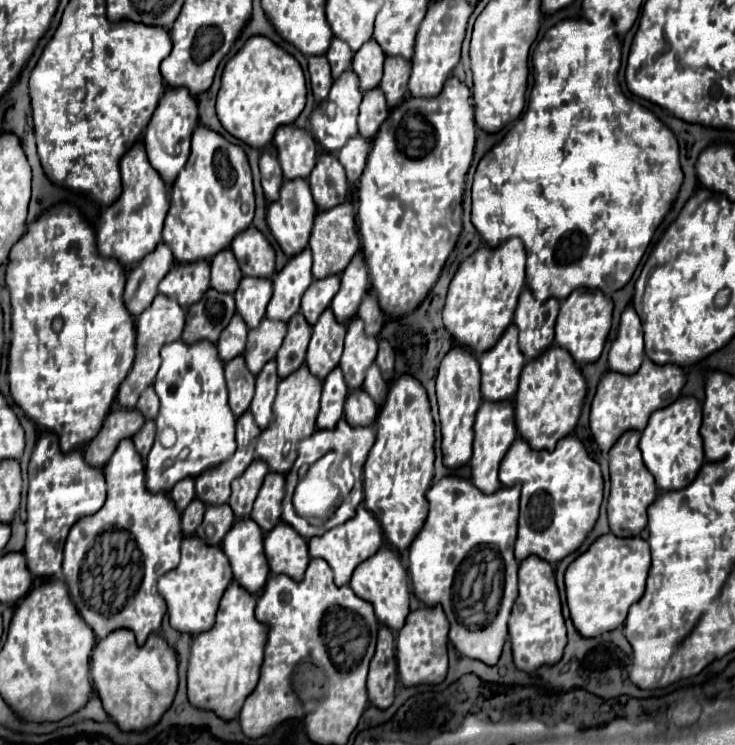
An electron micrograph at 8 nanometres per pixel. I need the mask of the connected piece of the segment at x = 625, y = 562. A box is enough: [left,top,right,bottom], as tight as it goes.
[566,534,650,638]

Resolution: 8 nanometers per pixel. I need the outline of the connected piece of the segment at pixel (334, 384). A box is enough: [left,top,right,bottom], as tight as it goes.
[316,368,348,430]

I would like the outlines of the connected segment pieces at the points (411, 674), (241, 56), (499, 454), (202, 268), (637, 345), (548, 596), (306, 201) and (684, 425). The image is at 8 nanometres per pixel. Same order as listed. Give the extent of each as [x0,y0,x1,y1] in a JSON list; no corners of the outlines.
[[396,606,448,688],[216,36,306,148],[470,400,516,494],[158,262,210,308],[608,306,644,374],[508,556,566,672],[268,180,316,258],[640,396,706,492]]

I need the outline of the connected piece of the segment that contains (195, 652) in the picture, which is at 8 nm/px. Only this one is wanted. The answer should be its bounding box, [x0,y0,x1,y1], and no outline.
[188,582,268,722]

